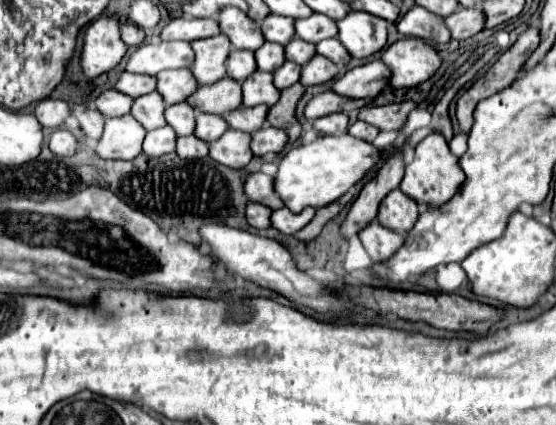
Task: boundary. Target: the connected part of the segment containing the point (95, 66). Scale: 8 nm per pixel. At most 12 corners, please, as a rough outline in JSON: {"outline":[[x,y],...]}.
{"outline":[[98,17],[86,29],[82,69],[94,79],[128,47],[120,21]]}

